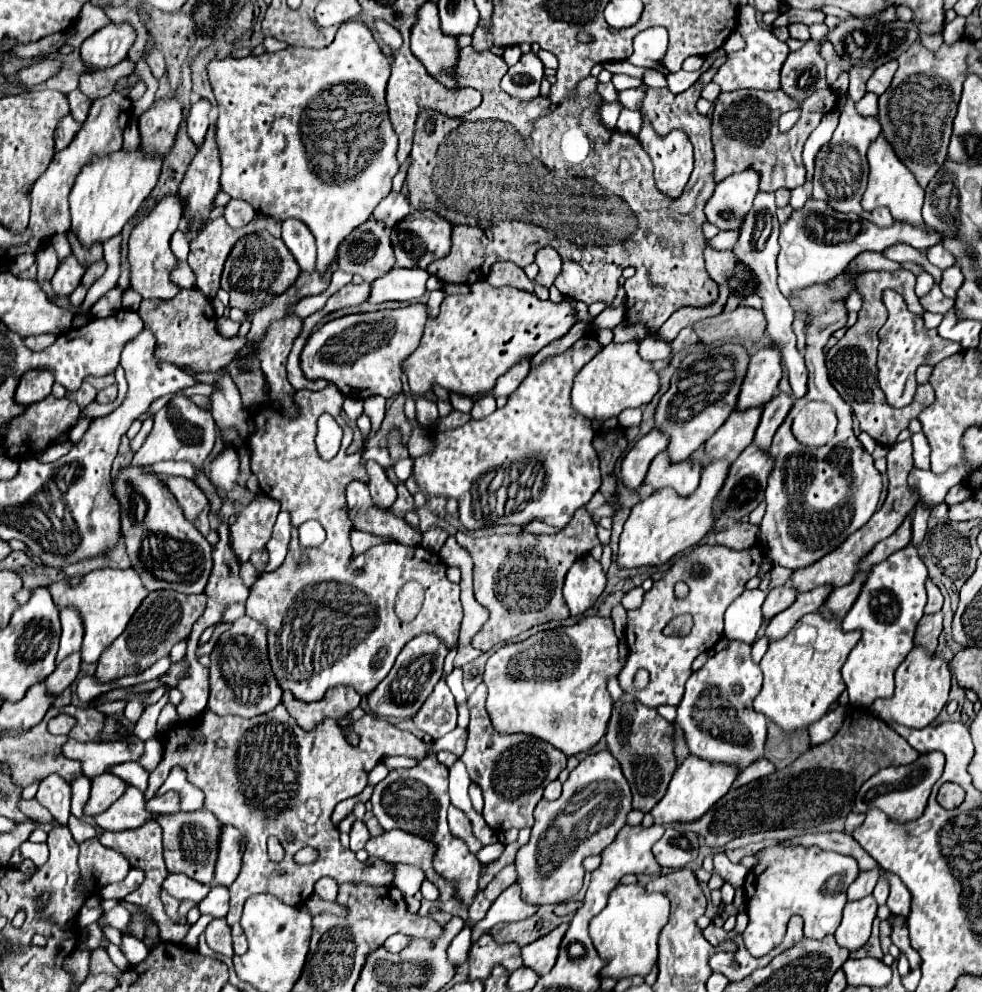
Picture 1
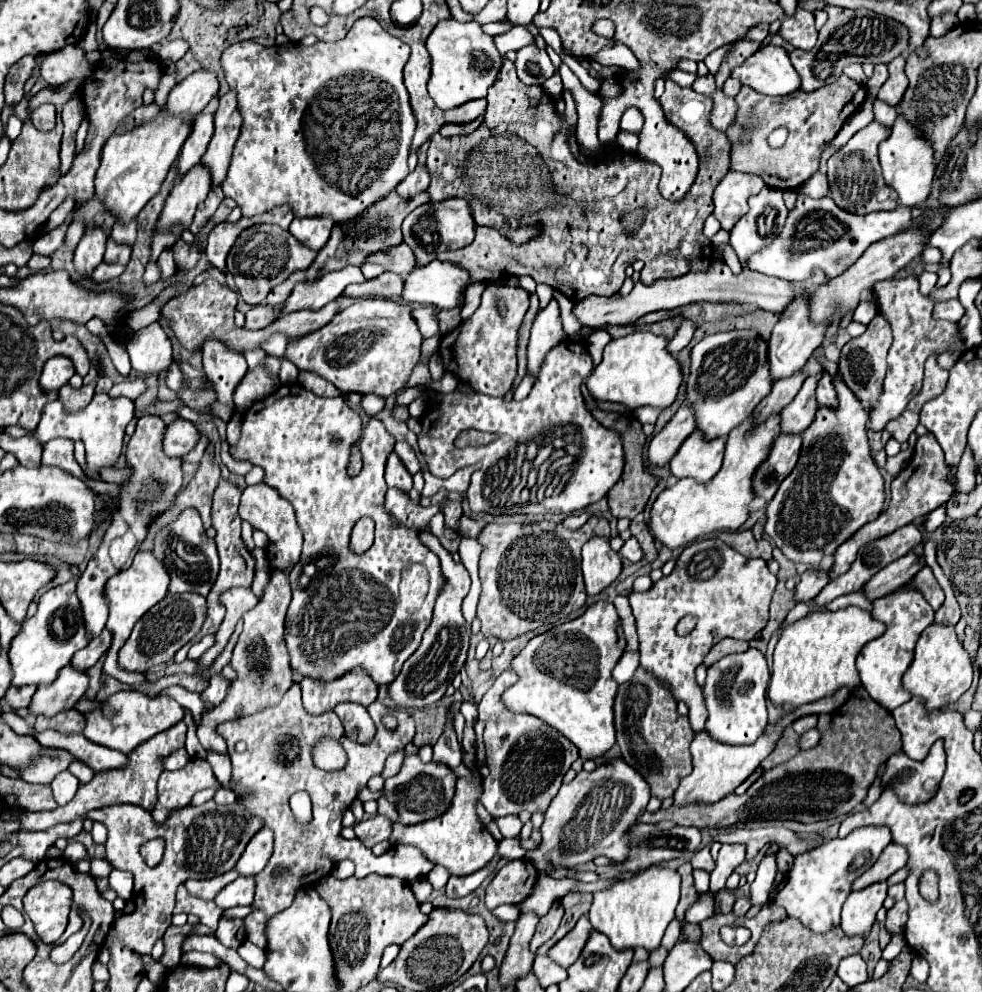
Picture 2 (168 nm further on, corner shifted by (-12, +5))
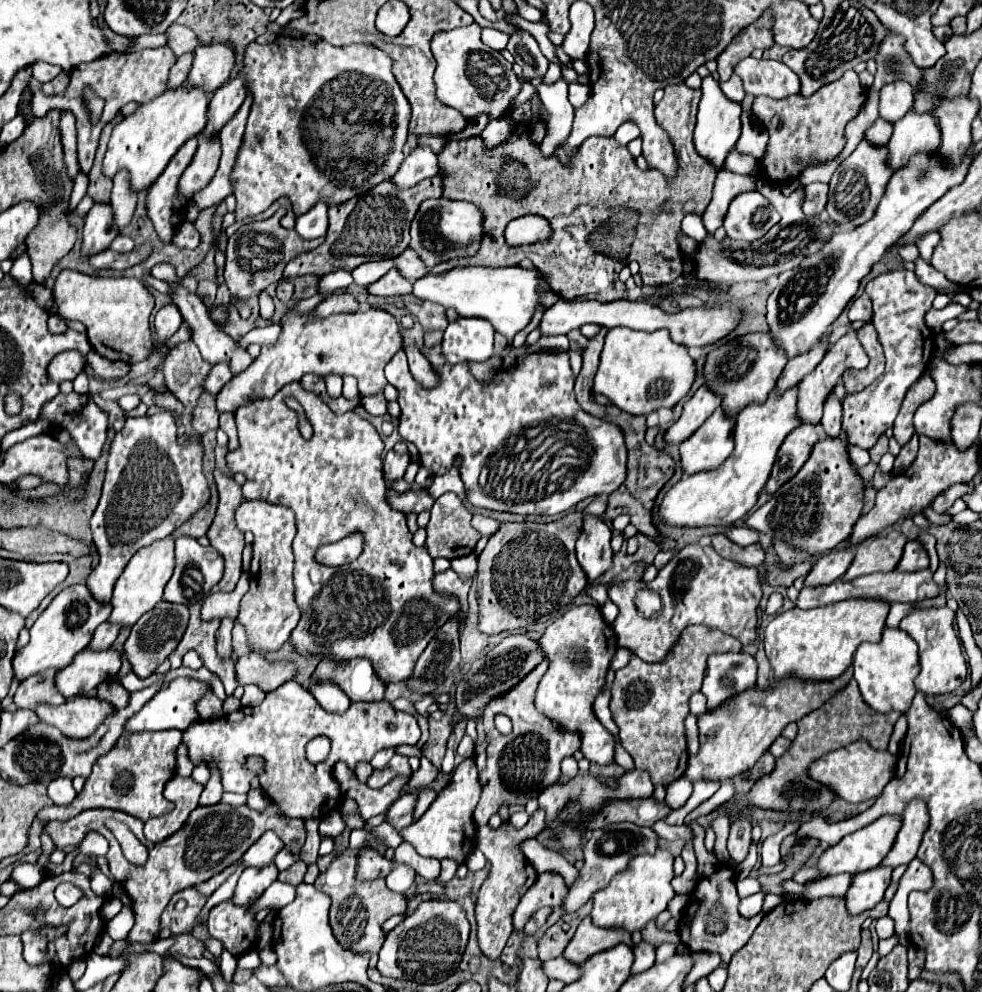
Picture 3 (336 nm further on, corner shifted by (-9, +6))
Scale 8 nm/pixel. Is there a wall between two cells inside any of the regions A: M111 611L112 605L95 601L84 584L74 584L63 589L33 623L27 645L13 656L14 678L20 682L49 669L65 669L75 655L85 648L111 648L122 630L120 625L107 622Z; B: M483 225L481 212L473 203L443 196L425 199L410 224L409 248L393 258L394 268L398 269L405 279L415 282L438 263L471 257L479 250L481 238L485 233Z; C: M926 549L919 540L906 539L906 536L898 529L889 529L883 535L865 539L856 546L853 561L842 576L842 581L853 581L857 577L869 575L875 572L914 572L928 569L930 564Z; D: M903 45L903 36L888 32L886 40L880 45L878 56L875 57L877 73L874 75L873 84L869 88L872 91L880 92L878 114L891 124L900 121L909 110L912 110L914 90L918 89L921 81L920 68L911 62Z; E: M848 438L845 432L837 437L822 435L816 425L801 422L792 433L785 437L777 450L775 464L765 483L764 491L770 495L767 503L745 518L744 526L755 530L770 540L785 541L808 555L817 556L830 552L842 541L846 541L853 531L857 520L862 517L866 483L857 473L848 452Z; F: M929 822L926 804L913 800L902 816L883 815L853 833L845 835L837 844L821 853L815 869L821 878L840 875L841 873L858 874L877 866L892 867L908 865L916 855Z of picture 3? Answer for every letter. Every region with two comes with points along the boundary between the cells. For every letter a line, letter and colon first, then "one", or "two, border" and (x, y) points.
A: two, border (106, 622), (104, 621), (94, 631), (88, 642), (88, 647)
B: two, border (409, 248), (420, 258), (428, 270)
C: two, border (907, 539), (898, 563), (894, 567), (895, 569)
D: two, border (914, 89), (906, 80), (898, 78), (889, 81), (880, 91)
E: two, border (821, 434), (811, 446), (807, 458), (794, 475), (770, 496)
F: two, border (902, 816), (894, 841), (880, 861), (880, 865)

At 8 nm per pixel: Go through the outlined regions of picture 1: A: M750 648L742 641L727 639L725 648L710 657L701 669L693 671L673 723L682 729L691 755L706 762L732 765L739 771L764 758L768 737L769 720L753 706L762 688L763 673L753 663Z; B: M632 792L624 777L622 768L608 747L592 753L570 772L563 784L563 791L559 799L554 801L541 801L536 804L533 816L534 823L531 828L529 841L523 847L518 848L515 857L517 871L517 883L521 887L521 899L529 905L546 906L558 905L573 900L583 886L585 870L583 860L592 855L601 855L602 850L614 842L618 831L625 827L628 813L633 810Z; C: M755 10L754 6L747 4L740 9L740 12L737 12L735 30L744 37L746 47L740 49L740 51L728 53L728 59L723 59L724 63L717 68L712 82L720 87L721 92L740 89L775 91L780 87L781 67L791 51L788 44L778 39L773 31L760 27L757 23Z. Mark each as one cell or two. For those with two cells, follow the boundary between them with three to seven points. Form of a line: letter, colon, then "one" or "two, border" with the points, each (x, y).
A: one
B: one
C: one

